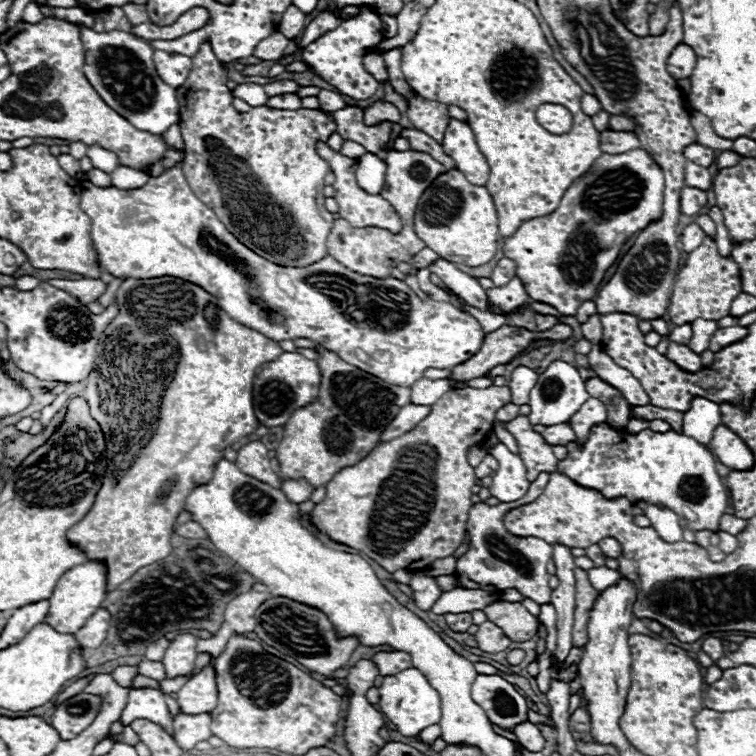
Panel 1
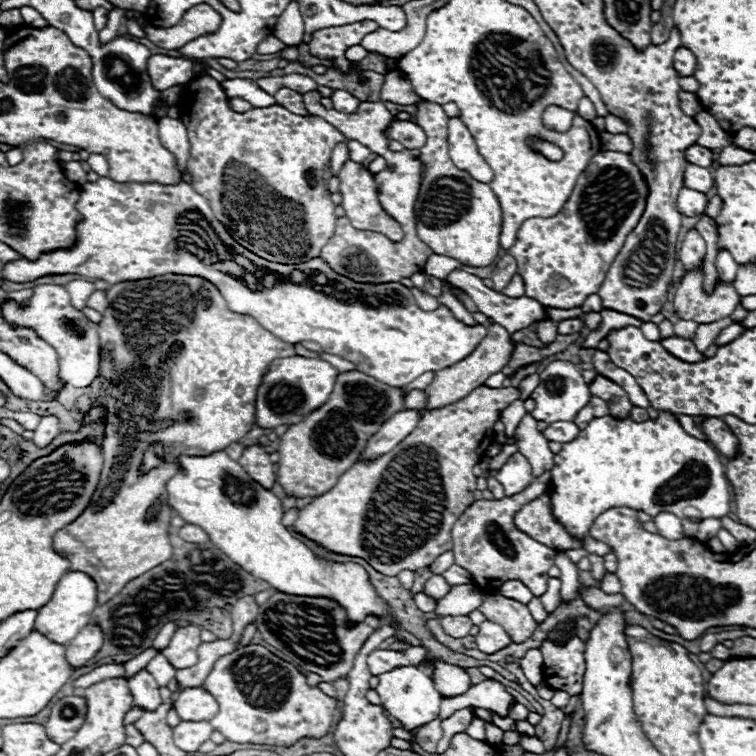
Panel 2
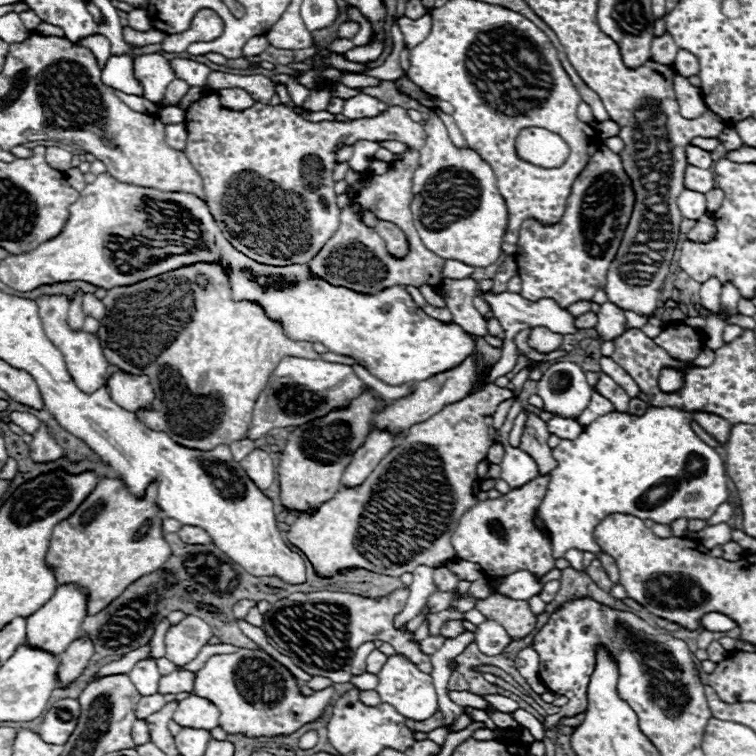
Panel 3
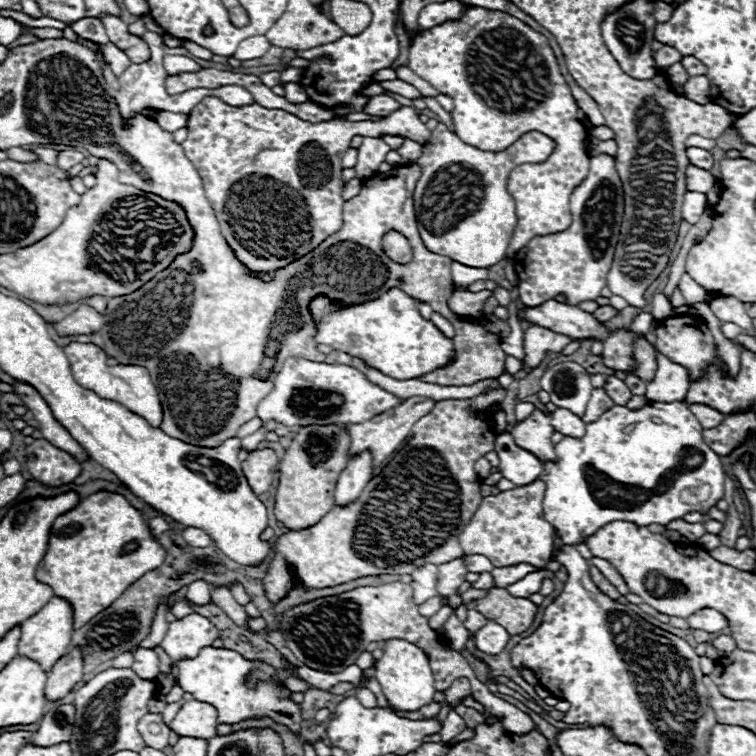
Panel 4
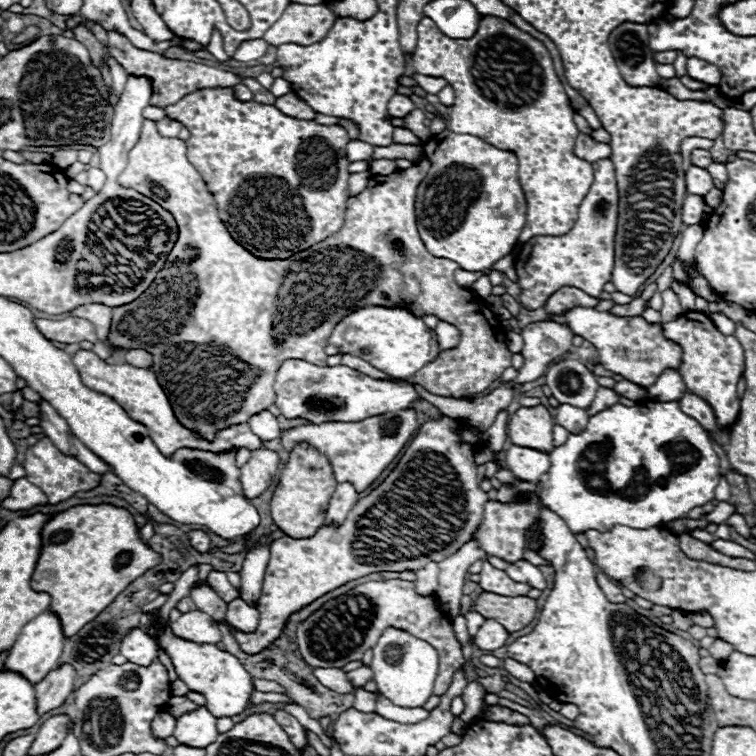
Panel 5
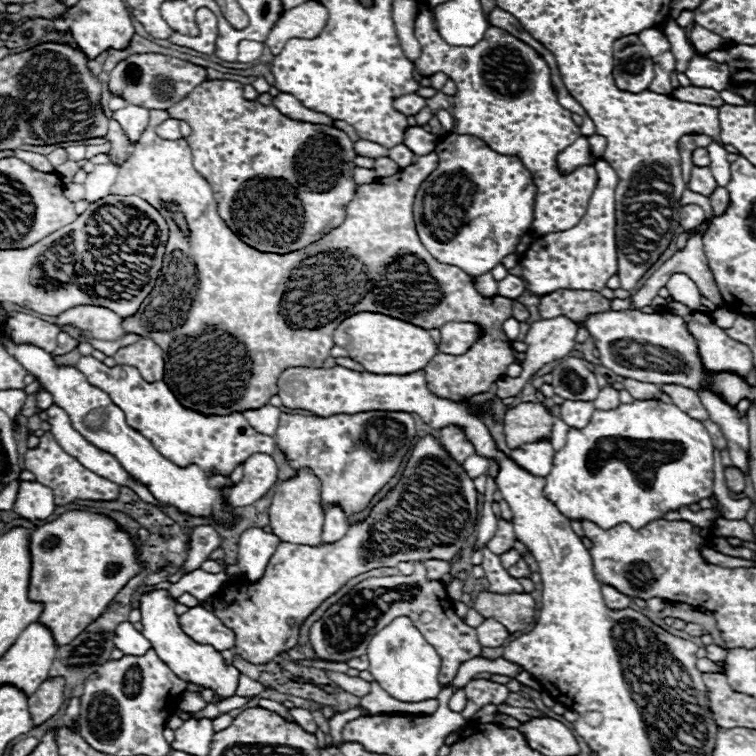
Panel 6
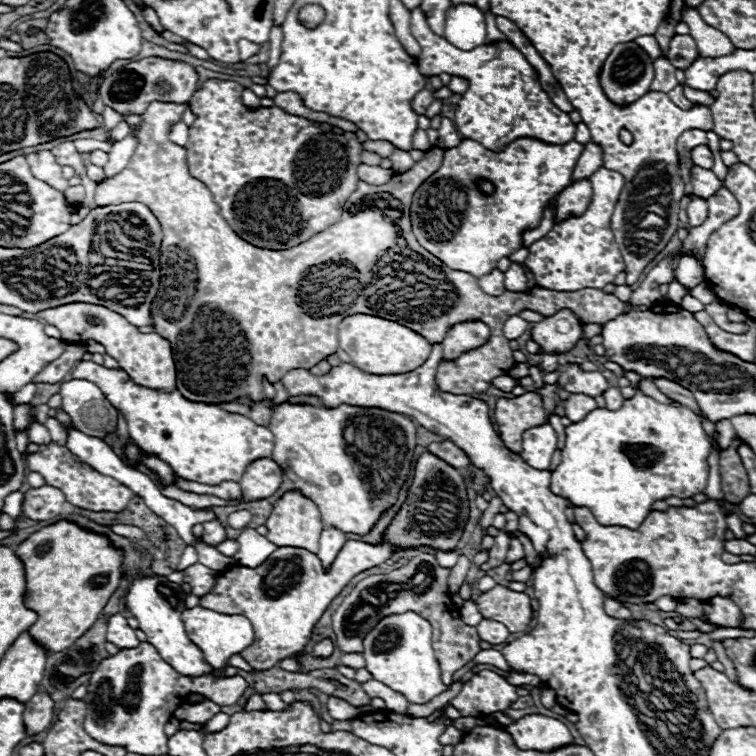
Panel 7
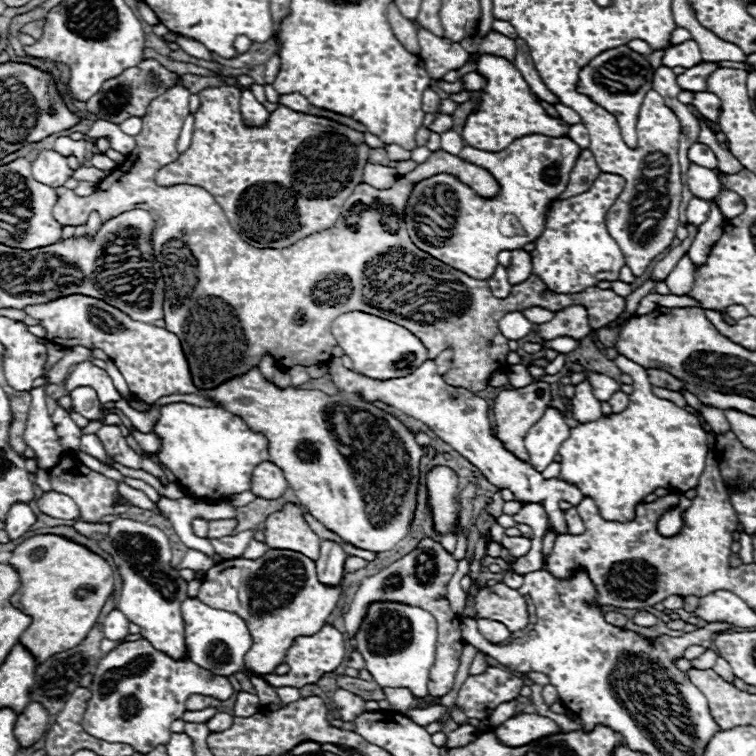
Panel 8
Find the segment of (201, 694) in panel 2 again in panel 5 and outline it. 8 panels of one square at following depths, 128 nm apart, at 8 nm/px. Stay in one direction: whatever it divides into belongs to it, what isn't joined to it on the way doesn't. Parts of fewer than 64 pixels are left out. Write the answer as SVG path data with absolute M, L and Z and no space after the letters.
M204 706L176 718L174 738L180 744L192 746L192 748L206 748L216 740L216 736L218 736L216 718Z

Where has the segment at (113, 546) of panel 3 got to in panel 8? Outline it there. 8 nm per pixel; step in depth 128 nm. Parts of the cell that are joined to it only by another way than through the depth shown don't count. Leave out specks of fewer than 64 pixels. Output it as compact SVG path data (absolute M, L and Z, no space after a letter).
M32 536L14 548L8 562L18 570L22 582L10 602L32 616L32 624L20 642L32 652L38 664L80 644L96 624L104 602L114 590L112 566L86 546L70 542L64 536Z

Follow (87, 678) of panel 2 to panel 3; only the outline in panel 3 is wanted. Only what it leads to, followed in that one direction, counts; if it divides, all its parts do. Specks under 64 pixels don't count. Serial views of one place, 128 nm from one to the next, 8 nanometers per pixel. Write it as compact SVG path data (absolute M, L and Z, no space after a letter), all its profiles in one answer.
M142 646L142 648L134 650L134 652L128 652L128 654L124 654L120 660L102 666L92 680L102 678L102 676L112 676L112 674L128 674L128 672L134 668L134 664L136 664L138 660L144 660L148 654L150 654L150 648L148 648L148 646Z

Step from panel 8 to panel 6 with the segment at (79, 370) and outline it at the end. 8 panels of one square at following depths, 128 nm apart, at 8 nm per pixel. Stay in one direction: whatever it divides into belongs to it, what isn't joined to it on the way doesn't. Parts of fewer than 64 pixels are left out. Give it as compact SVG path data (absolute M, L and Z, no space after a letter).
M82 356L76 368L90 380L90 384L102 388L112 402L122 408L126 422L132 428L138 428L138 432L142 432L154 444L154 448L162 452L162 456L178 466L198 464L204 472L220 472L230 476L236 464L244 462L252 454L272 454L276 448L274 438L258 434L242 414L202 416L198 412L186 410L178 404L176 396L164 382L146 382L132 366L124 364L108 368L104 362L92 356Z

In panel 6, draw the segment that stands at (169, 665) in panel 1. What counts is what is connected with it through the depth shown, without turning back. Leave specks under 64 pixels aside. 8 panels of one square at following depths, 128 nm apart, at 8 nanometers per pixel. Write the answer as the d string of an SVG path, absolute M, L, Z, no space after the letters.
M202 606L190 608L178 618L178 622L182 632L186 632L186 636L190 636L198 644L210 644L218 652L234 648L234 632Z

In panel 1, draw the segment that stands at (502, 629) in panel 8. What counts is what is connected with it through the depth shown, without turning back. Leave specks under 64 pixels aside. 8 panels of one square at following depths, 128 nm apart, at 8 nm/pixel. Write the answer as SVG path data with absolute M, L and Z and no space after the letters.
M488 620L484 624L480 624L480 630L474 636L476 636L478 648L484 652L490 652L490 654L502 652L510 646L510 638L496 624L492 624Z

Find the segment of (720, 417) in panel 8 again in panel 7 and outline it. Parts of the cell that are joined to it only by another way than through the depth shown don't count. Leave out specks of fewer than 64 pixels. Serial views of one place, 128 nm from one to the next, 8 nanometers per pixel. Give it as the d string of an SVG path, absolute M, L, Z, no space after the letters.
M724 420L724 422L718 424L718 432L720 432L718 442L720 442L720 448L724 450L724 448L728 448L728 446L732 444L732 440L734 440L734 428L732 428L732 424L730 424L728 420Z

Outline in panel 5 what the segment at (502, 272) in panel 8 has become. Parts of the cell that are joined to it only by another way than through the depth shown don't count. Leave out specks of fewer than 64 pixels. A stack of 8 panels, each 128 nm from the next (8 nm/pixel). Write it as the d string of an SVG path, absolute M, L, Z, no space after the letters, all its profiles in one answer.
M482 276L482 278L478 278L474 284L472 284L472 288L470 288L476 296L490 296L490 290L492 290L492 284L490 284L490 280L488 280L488 276Z

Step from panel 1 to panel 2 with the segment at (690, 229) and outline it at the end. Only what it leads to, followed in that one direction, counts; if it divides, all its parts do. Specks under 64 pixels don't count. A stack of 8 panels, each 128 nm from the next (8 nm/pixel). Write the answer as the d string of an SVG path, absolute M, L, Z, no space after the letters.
M692 228L680 246L680 262L684 264L684 268L694 268L700 264L702 258L704 258L704 240Z

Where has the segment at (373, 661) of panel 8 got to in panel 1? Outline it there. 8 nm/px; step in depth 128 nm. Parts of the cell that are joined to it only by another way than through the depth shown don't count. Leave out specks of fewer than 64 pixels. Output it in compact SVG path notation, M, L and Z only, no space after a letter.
M408 668L402 670L398 674L392 676L384 676L380 690L380 712L396 726L396 730L402 736L418 736L424 728L438 724L440 722L440 696L438 692L428 684L426 676L416 670L416 668Z

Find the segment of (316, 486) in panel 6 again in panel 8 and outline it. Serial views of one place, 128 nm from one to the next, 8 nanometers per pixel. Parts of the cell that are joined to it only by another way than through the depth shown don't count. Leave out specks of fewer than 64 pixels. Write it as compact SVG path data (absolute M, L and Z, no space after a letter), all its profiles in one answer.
M286 504L282 510L272 512L264 522L266 544L278 550L302 552L304 556L318 560L320 538L308 526L304 514L306 510L294 504Z

